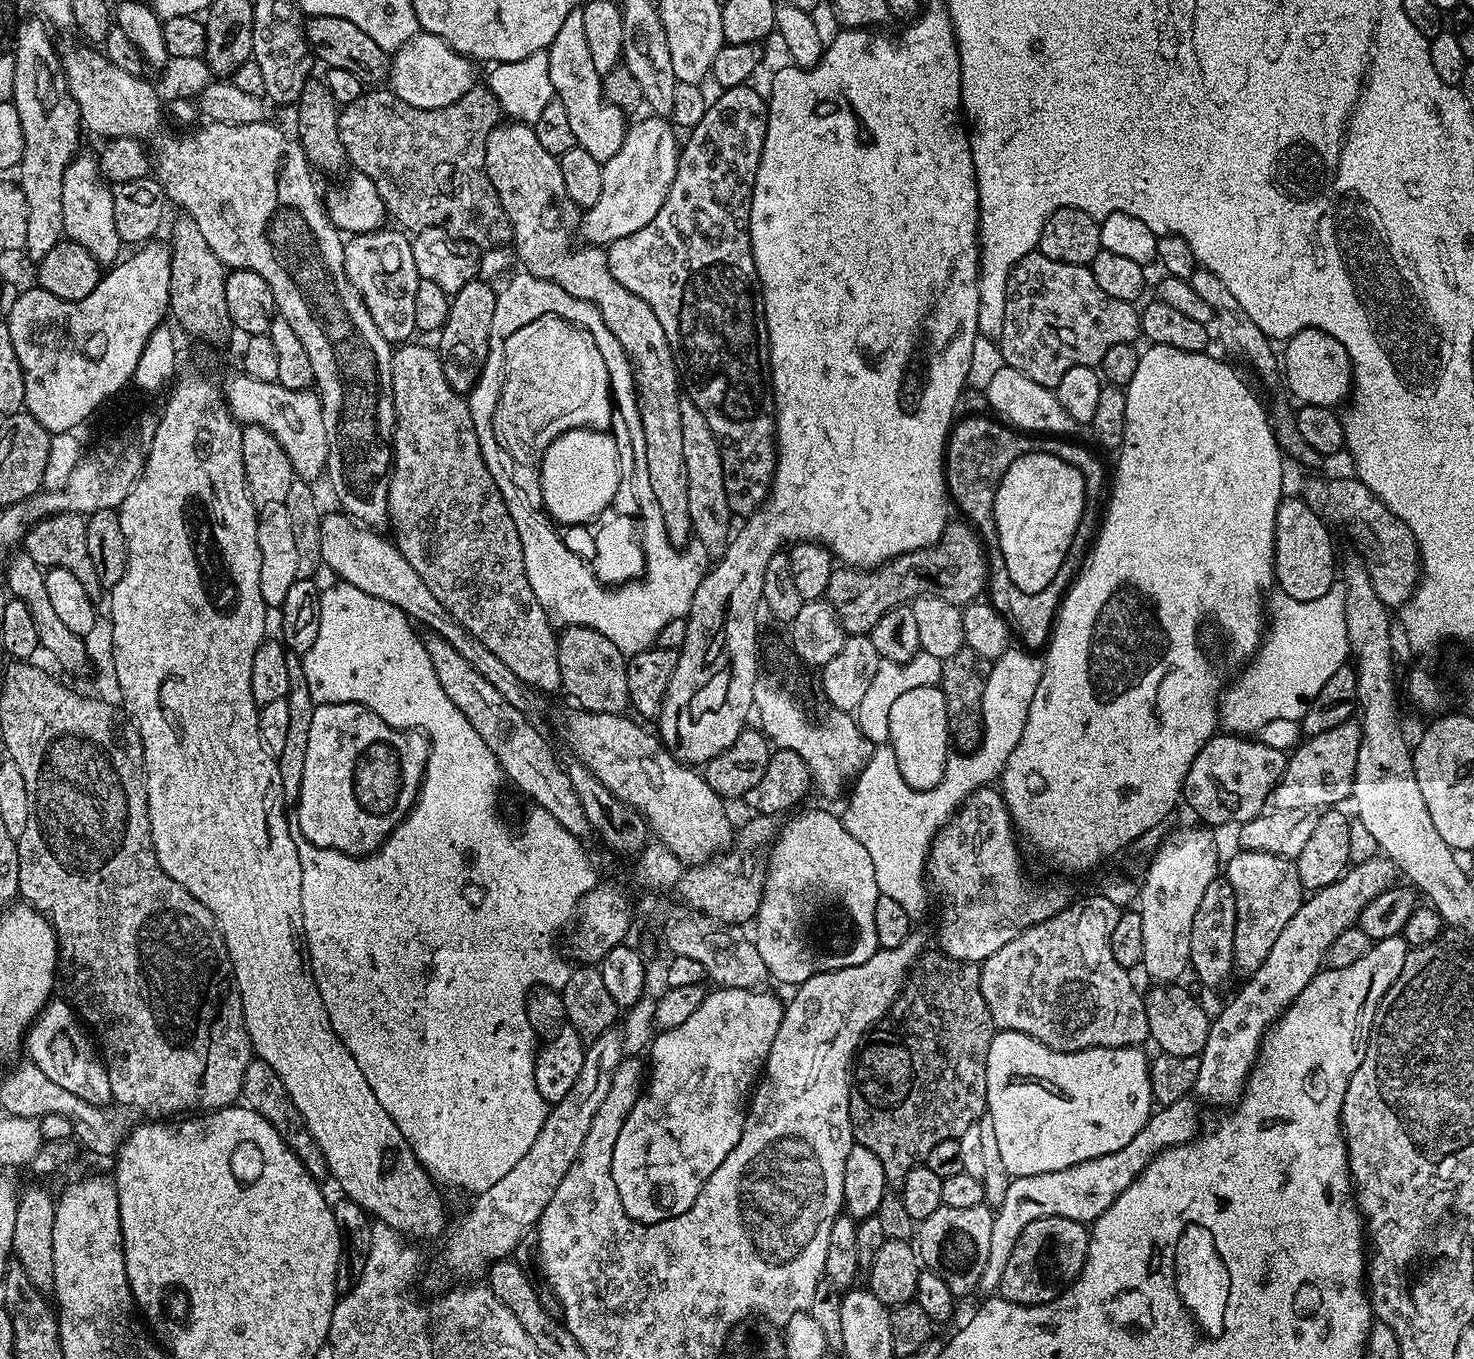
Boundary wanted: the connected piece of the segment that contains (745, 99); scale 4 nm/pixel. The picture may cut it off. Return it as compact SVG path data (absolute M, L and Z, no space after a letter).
M739 84L736 88L725 88L720 97L709 103L706 114L702 114L702 122L687 133L688 141L683 141L679 149L680 161L674 174L674 182L670 186L670 194L666 194L666 202L662 202L662 210L654 214L654 218L642 230L634 230L626 238L618 238L607 245L608 265L614 278L624 281L626 290L638 294L654 310L654 318L662 322L662 330L666 330L668 345L683 369L682 380L686 385L686 396L702 410L702 418L710 422L710 430L714 430L714 438L720 447L722 458L722 478L726 481L726 502L730 502L733 517L747 518L758 511L760 505L768 499L772 487L772 479L776 473L776 401L772 399L772 371L768 357L768 327L764 321L764 302L760 298L760 281L756 278L756 267L752 257L752 239L750 238L750 210L752 209L752 191L758 174L758 162L762 158L762 146L766 142L766 126L768 125L768 105L759 97L756 88L748 84Z

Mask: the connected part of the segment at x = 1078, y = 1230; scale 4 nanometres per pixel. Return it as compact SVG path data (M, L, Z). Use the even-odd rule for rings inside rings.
M1047 1216L1030 1222L1030 1226L1026 1226L1026 1230L1018 1234L1018 1242L1014 1242L1014 1250L1010 1250L1006 1270L1002 1270L998 1295L1015 1304L1049 1304L1050 1301L1055 1300L1079 1276L1086 1262L1088 1233L1089 1229L1081 1221L1072 1218Z

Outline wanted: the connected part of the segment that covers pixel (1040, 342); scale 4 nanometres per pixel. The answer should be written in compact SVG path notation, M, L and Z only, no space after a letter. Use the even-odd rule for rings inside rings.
M1039 250L1031 252L1012 267L1006 282L1006 322L1002 322L1002 334L998 341L1002 358L1007 367L1054 390L1070 366L1099 365L1106 350L1141 339L1140 312L1136 307L1131 300L1110 298L1110 294L1106 294L1106 290L1094 282L1089 265L1058 262L1054 258L1046 258Z

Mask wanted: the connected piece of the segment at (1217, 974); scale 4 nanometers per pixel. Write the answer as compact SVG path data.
M1218 878L1206 886L1202 903L1194 913L1194 926L1190 926L1190 954L1188 963L1191 971L1208 988L1224 984L1234 973L1234 930L1236 929L1236 899L1231 879Z

